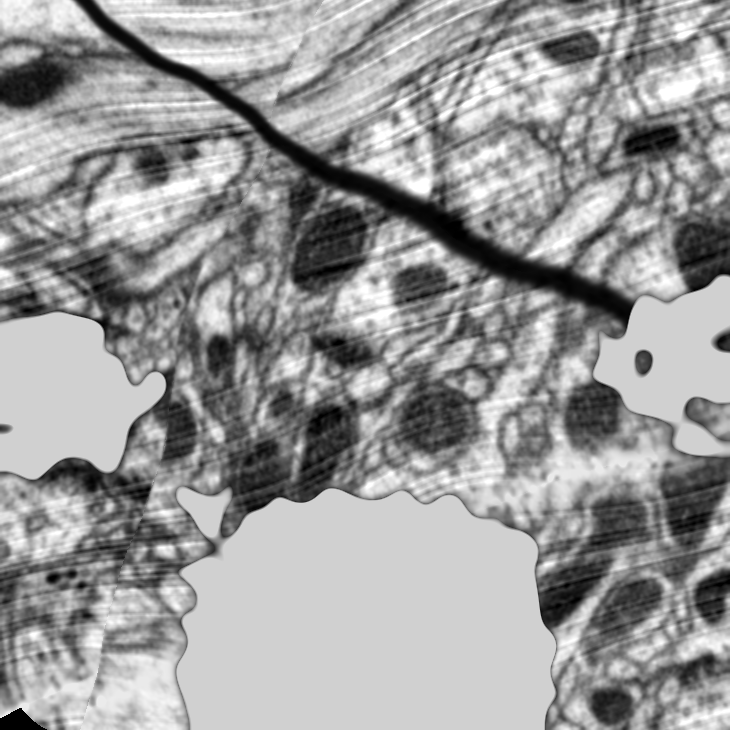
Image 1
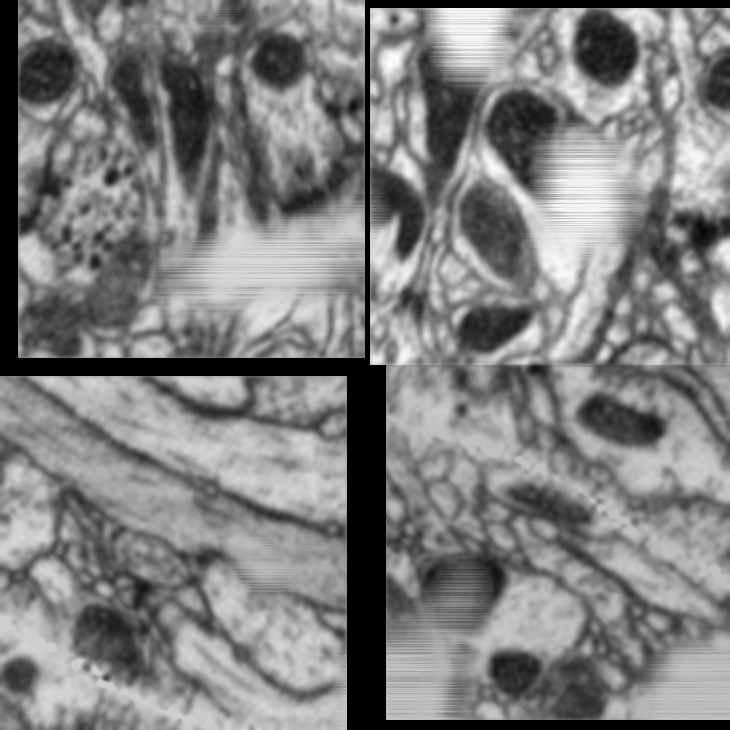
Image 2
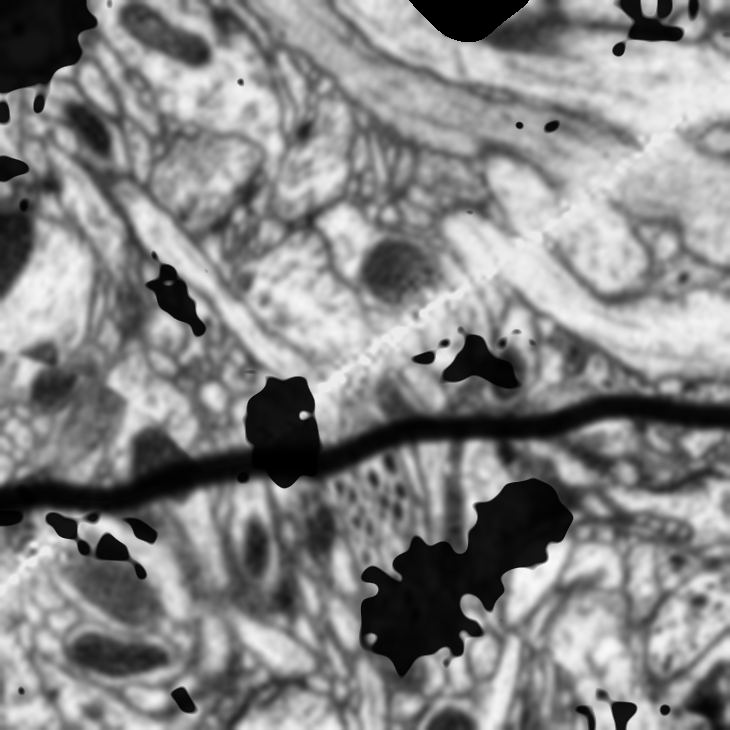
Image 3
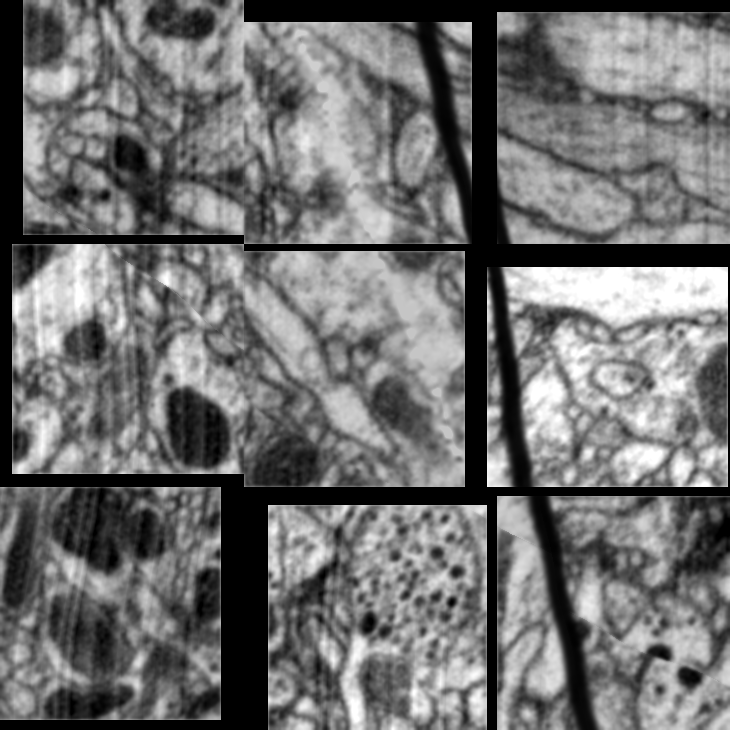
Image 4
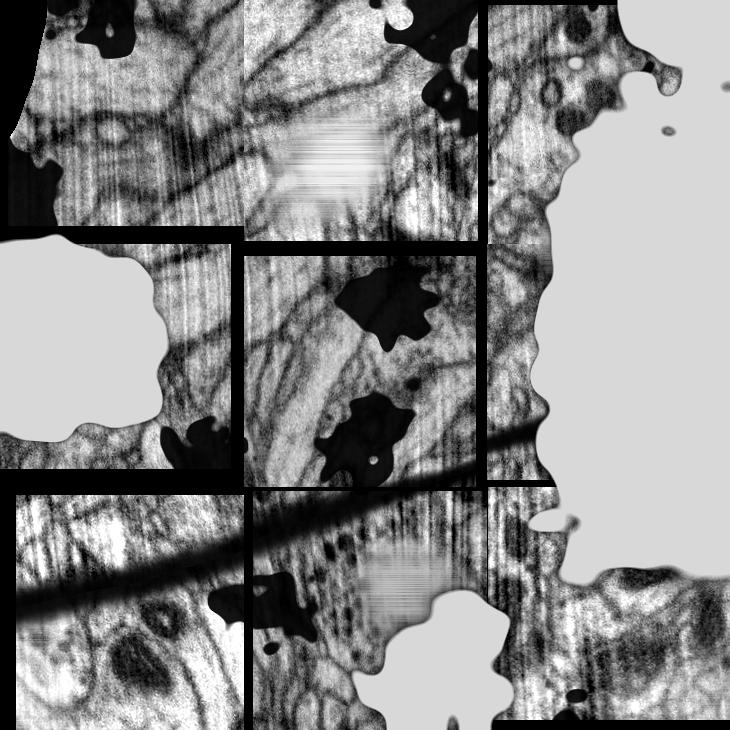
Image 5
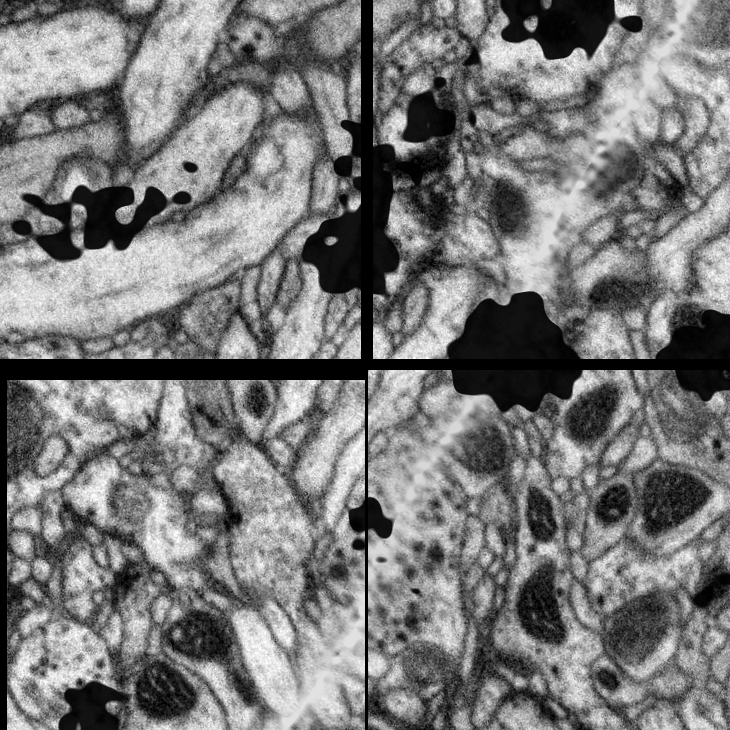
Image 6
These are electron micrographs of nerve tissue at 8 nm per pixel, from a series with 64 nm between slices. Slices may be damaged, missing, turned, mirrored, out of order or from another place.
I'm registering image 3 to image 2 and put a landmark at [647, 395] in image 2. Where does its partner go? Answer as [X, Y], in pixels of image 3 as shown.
[187, 15]

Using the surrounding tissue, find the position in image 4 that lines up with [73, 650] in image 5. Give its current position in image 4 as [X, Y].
[658, 683]

